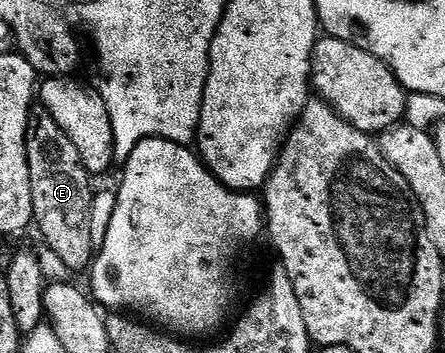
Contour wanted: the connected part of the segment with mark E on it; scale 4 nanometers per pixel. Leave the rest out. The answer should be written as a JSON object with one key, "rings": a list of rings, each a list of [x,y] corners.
{"rings":[[[47,112],[33,115],[30,135],[26,138],[32,180],[34,222],[49,248],[70,270],[87,271],[96,254],[96,237],[93,234],[94,190],[90,187],[92,175],[82,161],[76,144]]]}

